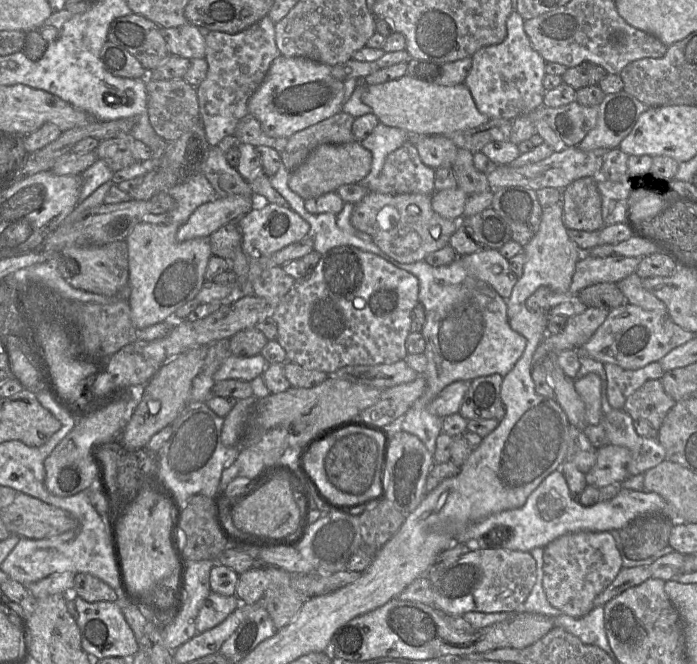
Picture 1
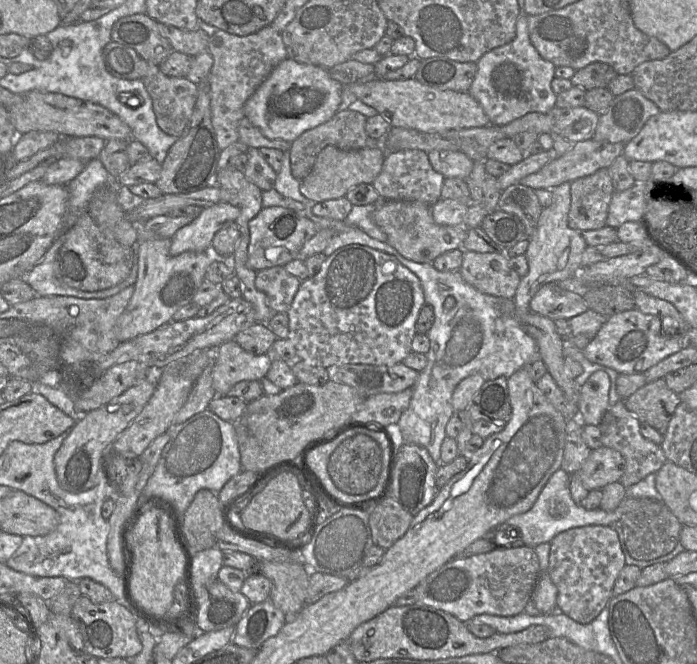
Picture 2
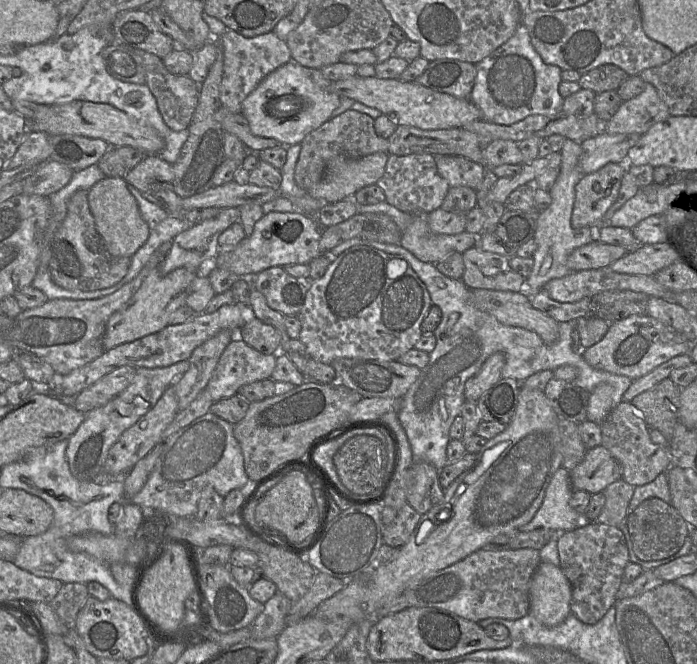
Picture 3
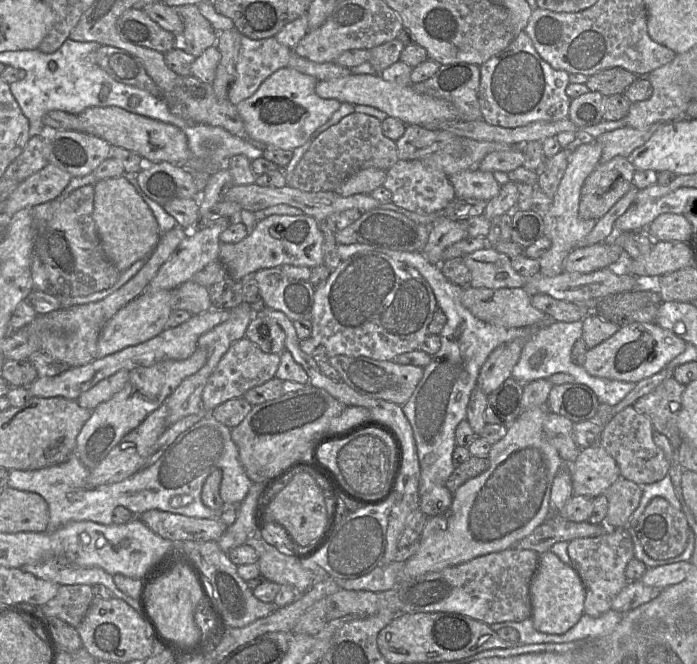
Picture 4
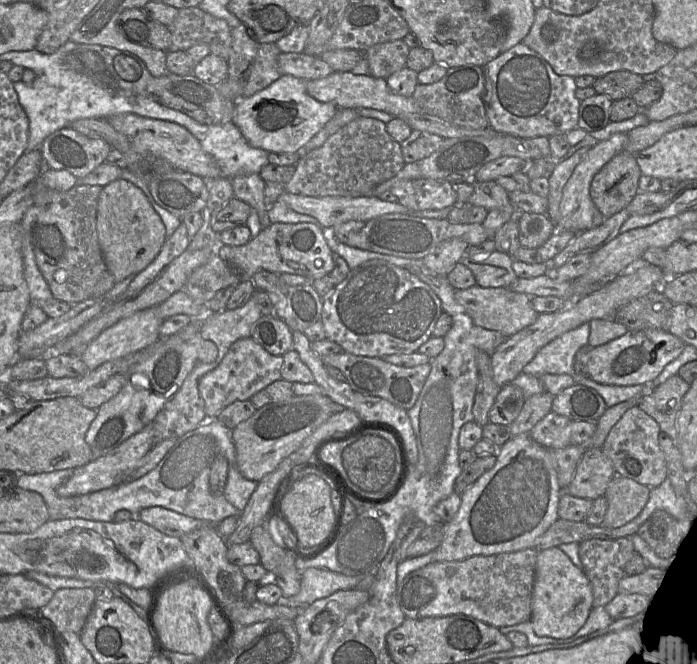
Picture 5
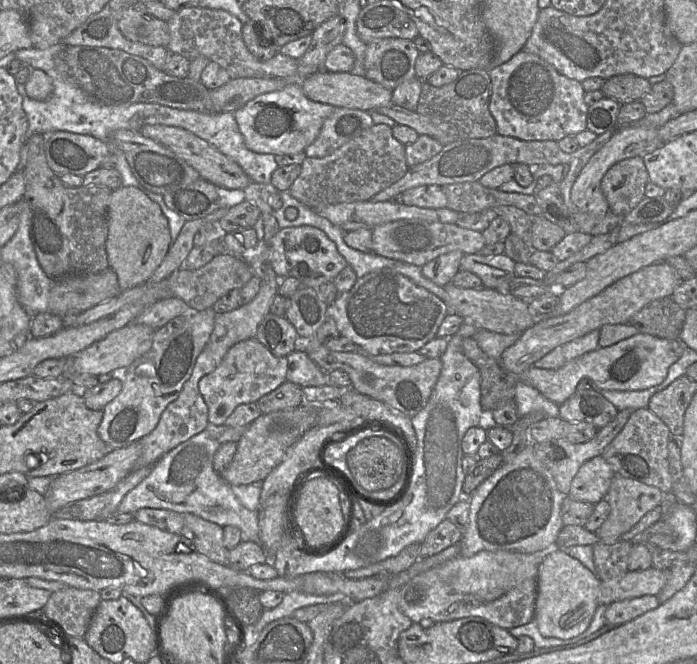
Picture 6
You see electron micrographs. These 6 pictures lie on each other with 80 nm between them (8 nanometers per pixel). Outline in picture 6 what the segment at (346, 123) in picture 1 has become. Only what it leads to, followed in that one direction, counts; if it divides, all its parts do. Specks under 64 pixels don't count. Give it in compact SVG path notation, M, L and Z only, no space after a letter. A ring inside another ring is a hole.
M374 124L323 158L306 157L301 172L289 193L311 210L319 213L326 206L368 201L374 195L400 180L407 172L405 145L394 138L386 124Z

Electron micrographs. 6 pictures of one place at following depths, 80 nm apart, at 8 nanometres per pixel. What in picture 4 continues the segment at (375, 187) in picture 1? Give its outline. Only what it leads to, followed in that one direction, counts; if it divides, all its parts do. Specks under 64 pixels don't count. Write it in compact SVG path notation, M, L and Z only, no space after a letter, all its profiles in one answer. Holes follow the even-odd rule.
M398 159L398 161L386 171L386 178L382 186L391 192L392 203L419 214L442 212L456 197L454 187L448 177L438 169L426 167L420 159Z

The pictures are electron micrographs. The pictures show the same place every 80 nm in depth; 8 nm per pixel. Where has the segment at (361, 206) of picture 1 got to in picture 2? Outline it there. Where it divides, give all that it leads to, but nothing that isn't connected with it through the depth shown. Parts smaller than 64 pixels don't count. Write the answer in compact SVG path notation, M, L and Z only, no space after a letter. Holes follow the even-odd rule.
M380 199L371 218L386 234L386 243L404 258L417 263L432 263L439 255L454 249L462 249L467 237L464 226L438 225L432 218L431 206L418 201L392 201Z

